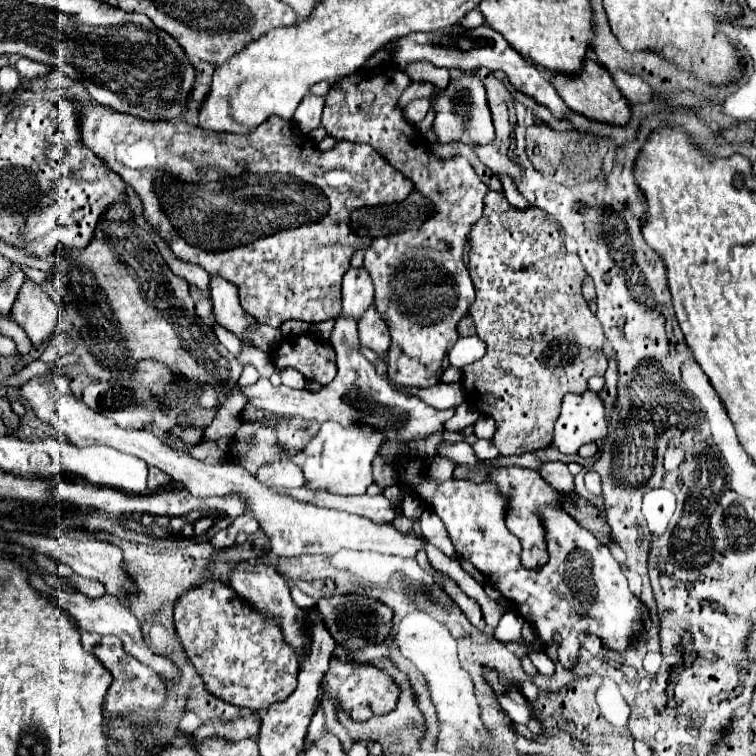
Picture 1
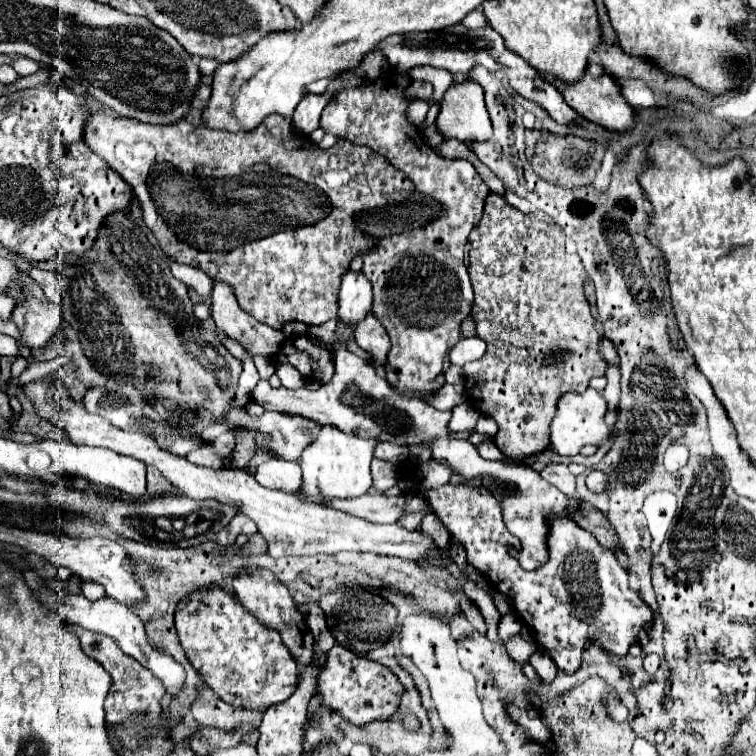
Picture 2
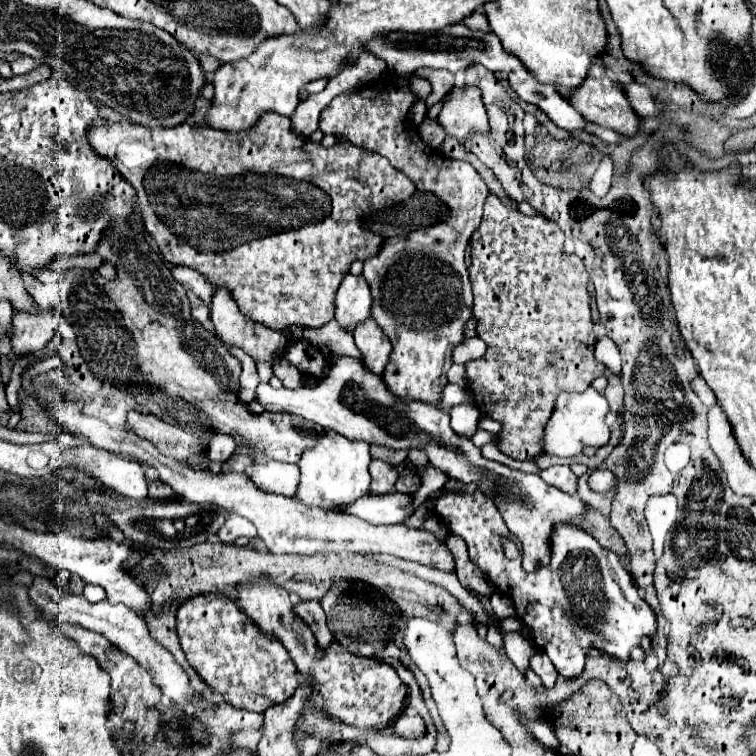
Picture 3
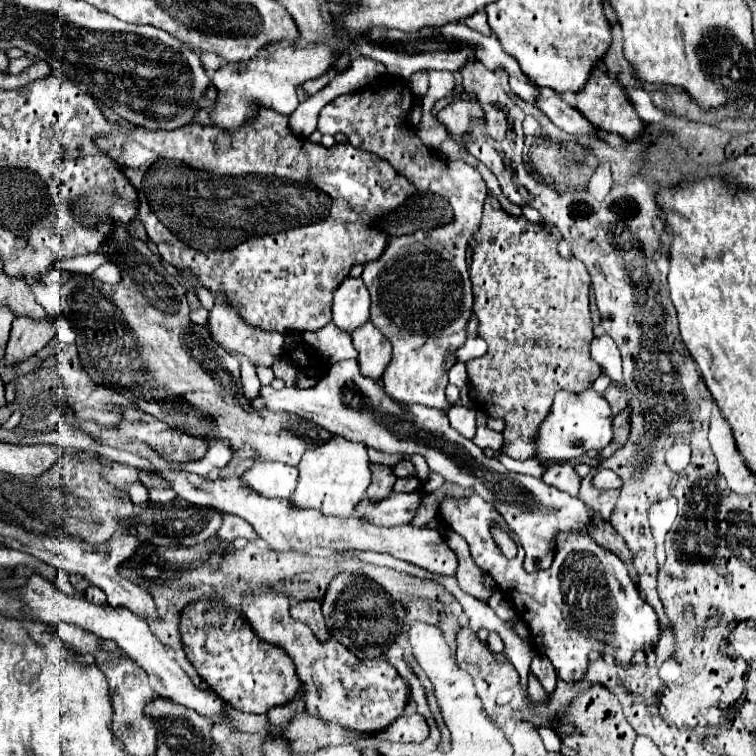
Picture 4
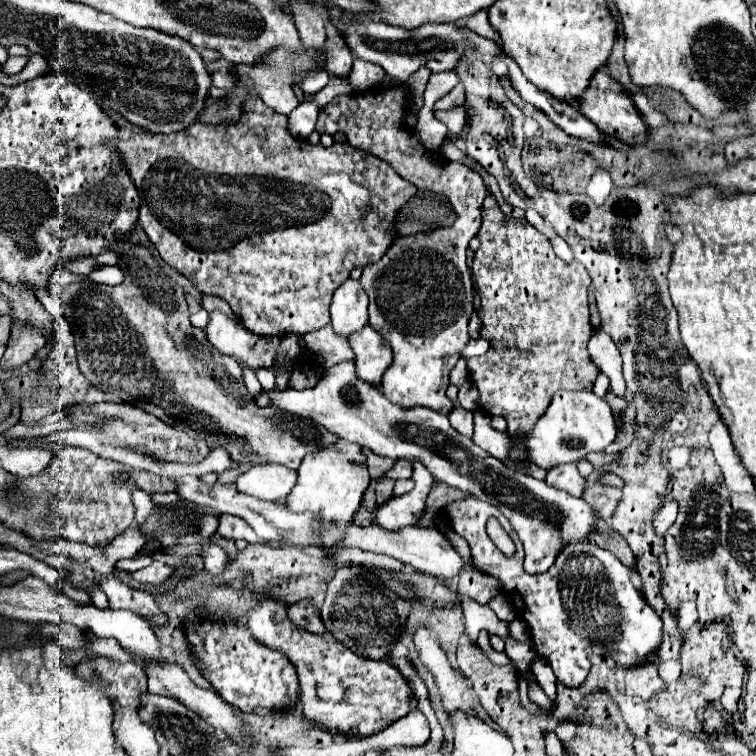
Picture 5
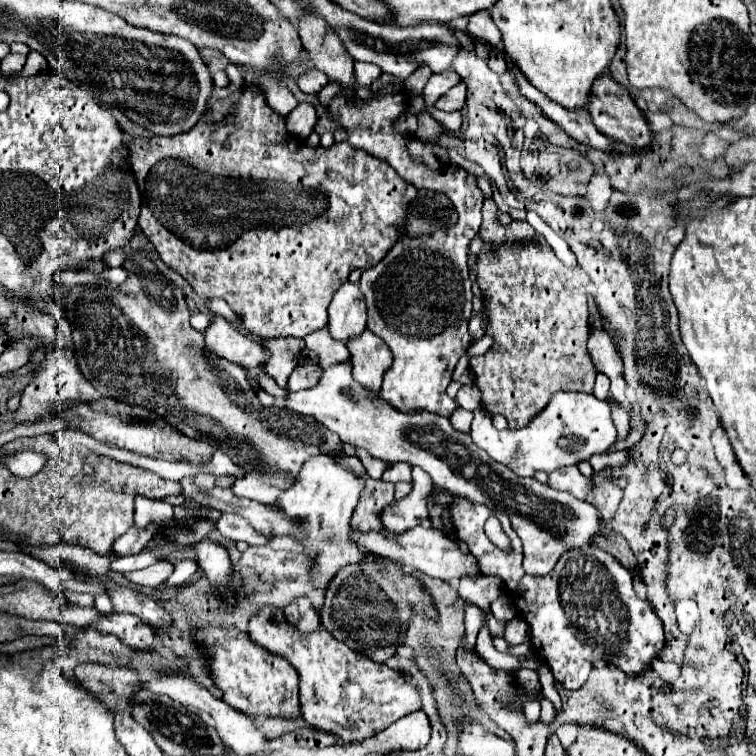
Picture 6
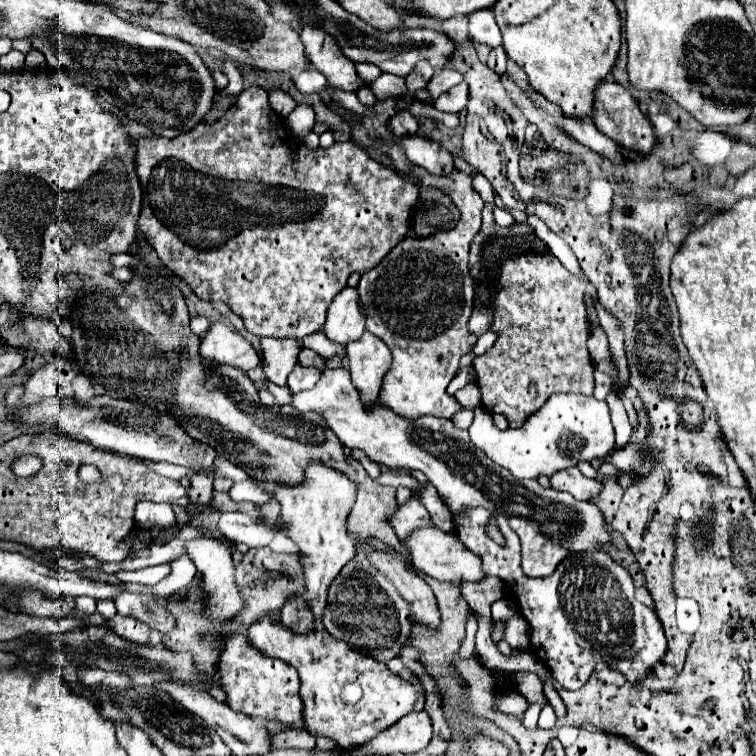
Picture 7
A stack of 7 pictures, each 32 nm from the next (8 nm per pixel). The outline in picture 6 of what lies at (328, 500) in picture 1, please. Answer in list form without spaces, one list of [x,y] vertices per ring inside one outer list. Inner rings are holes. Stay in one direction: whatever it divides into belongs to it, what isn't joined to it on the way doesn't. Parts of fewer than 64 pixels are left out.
[[[420,468],[412,470],[412,478],[414,478],[412,492],[404,500],[396,500],[392,508],[386,508],[384,512],[386,516],[382,518],[384,526],[398,536],[416,526],[424,526],[430,522],[428,508],[426,508],[426,496],[432,490],[432,480]]]

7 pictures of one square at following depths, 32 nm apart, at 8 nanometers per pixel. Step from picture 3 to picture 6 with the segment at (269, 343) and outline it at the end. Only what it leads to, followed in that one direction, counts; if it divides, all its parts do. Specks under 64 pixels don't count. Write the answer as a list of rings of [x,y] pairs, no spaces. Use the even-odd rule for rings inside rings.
[[[216,316],[204,334],[204,352],[230,360],[244,370],[262,366],[268,360],[268,352],[262,344],[252,342],[240,330],[236,330],[222,316]]]

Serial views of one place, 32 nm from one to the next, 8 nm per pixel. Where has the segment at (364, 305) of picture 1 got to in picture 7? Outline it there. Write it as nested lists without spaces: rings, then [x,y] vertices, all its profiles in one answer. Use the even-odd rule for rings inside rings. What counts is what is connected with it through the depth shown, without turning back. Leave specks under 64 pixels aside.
[[[344,288],[330,304],[322,332],[334,344],[346,346],[364,334],[364,312],[356,288]]]

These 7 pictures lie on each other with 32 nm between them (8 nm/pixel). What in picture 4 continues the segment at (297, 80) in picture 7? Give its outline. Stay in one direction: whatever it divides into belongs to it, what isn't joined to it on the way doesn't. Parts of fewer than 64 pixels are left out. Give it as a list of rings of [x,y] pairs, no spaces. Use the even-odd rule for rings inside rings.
[[[322,74],[322,76],[318,76],[318,78],[312,78],[312,80],[304,82],[302,88],[304,88],[308,94],[316,94],[316,92],[320,92],[326,84],[328,84],[328,74]]]

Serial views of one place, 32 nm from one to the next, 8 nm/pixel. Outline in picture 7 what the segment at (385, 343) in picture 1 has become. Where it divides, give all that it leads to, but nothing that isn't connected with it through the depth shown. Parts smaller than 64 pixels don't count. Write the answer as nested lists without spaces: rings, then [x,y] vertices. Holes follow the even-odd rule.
[[[366,332],[358,342],[348,344],[344,350],[346,368],[350,370],[352,384],[360,394],[362,406],[370,410],[376,406],[380,384],[390,368],[392,354],[388,346],[370,332]]]

